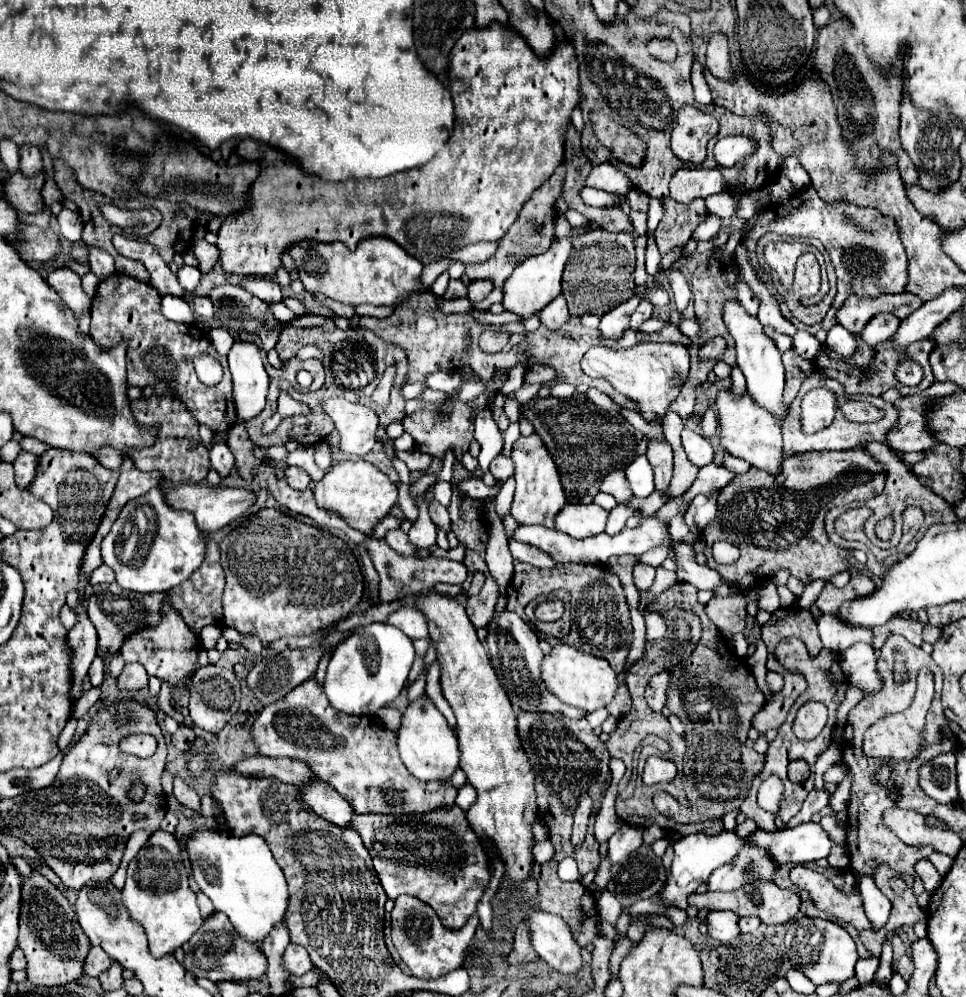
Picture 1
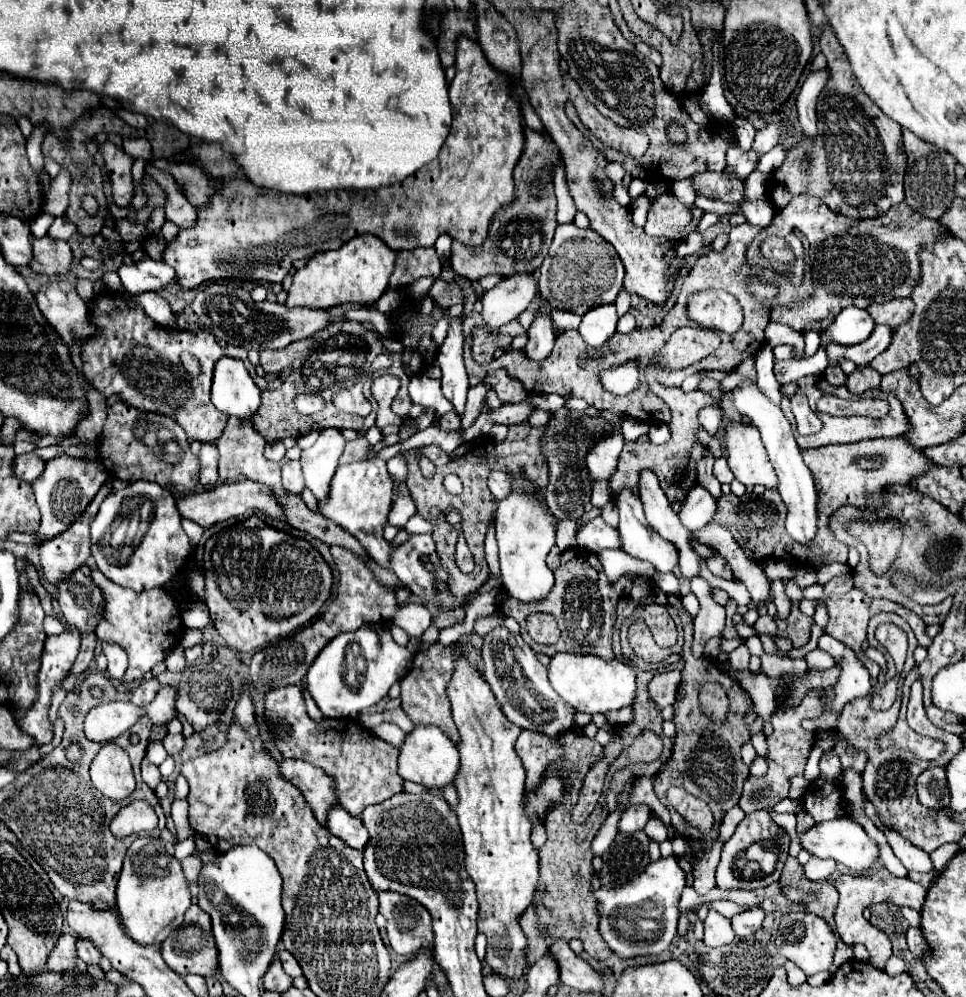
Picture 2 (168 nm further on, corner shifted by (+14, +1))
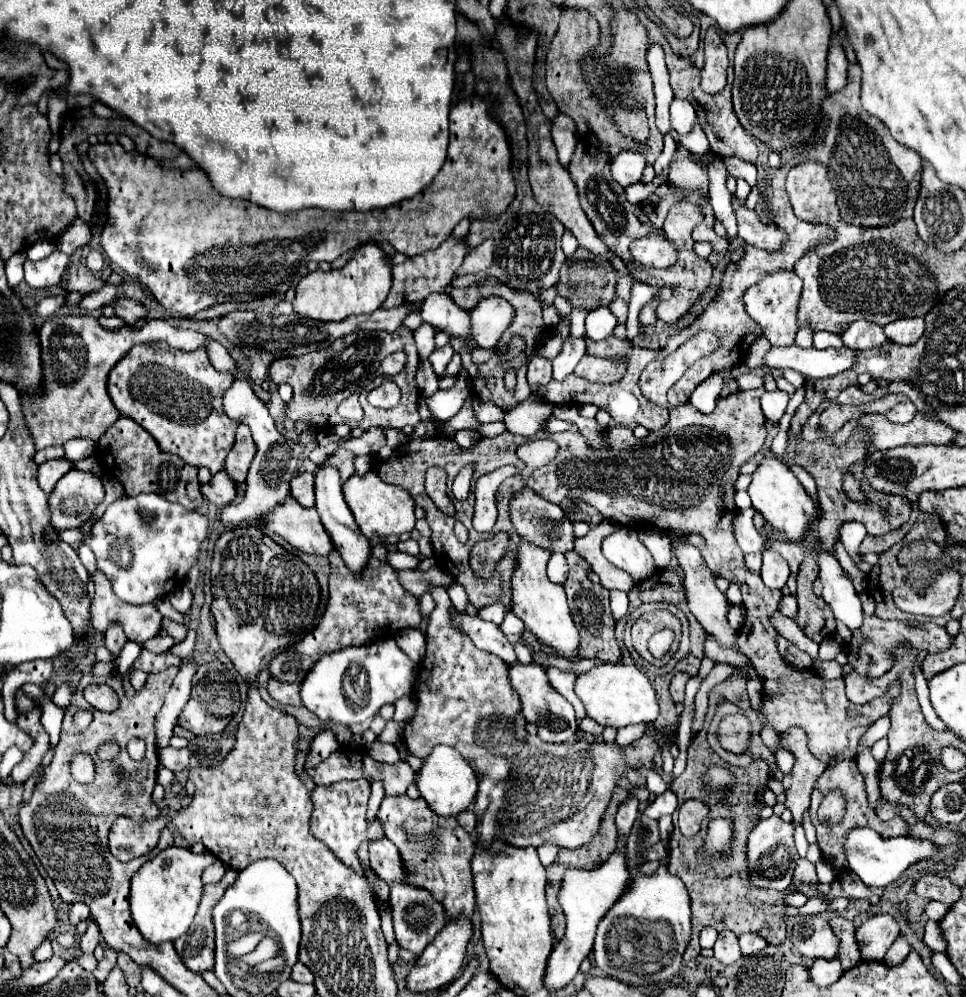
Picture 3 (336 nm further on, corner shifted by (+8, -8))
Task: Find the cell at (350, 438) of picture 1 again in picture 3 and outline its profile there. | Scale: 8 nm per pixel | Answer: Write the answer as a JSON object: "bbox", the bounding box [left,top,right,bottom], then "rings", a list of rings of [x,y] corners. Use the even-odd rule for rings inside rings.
{"bbox":[314,464,370,574],"rings":[[[320,464],[314,472],[314,478],[316,478],[316,510],[322,518],[322,524],[326,528],[326,532],[330,534],[332,542],[336,544],[336,550],[342,554],[344,562],[348,564],[348,568],[358,574],[364,564],[368,562],[368,556],[370,556],[370,542],[368,538],[364,538],[360,532],[358,532],[358,526],[352,518],[352,512],[348,508],[348,504],[344,502],[344,496],[342,496],[342,480],[340,480],[340,472],[336,466],[328,466],[328,464]]]}

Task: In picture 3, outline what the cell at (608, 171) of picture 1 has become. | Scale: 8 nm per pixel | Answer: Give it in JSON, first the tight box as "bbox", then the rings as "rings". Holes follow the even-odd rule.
{"bbox":[612,152,646,188],"rings":[[[622,152],[612,160],[612,178],[618,180],[618,184],[626,188],[640,180],[644,166],[646,166],[644,156],[636,154],[628,158],[628,152]]]}

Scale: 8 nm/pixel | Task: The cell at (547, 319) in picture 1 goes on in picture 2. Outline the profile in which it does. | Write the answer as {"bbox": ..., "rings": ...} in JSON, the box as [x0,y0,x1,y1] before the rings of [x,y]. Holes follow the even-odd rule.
{"bbox":[524,313,556,361],"rings":[[[536,313],[536,319],[528,329],[528,345],[524,347],[526,357],[532,361],[546,359],[554,347],[554,341],[556,341],[556,335],[552,331],[552,321]]]}

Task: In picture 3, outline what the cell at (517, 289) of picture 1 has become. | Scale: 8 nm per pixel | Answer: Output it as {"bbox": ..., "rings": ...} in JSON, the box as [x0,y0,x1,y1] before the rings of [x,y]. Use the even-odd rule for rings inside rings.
{"bbox":[470,296,516,348],"rings":[[[490,296],[482,300],[476,308],[472,308],[470,316],[476,344],[482,348],[494,348],[502,338],[502,334],[510,328],[516,310],[504,298]]]}

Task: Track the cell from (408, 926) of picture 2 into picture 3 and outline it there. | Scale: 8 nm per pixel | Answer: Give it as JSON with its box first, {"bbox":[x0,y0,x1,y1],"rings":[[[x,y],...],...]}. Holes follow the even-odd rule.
{"bbox":[390,884,446,956],"rings":[[[394,884],[390,890],[390,904],[392,904],[392,920],[394,920],[394,932],[400,948],[410,950],[412,954],[420,956],[424,948],[432,942],[432,938],[446,926],[446,916],[440,904],[428,896],[428,892],[420,888],[412,888],[406,884]],[[418,908],[418,910],[412,910]]]}

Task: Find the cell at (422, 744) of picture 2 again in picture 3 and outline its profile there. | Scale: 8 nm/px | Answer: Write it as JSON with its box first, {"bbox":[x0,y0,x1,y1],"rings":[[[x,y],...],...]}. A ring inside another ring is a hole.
{"bbox":[414,744,478,816],"rings":[[[442,744],[434,746],[430,756],[422,762],[422,768],[416,774],[414,784],[418,786],[420,796],[428,802],[428,806],[440,816],[456,816],[458,812],[466,810],[476,798],[476,790],[478,790],[476,774],[468,766],[468,762],[462,760],[462,756],[454,748]]]}

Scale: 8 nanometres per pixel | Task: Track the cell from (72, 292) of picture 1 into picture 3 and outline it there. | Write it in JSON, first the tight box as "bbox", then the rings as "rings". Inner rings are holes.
{"bbox":[22,314,234,450],"rings":[[[66,314],[50,318],[40,326],[40,342],[44,380],[48,380],[48,396],[44,396],[44,400],[34,406],[32,400],[28,400],[28,404],[22,404],[28,428],[34,434],[38,450],[46,446],[62,446],[72,438],[98,440],[120,418],[120,412],[114,408],[106,392],[106,376],[112,370],[112,364],[116,364],[116,360],[120,360],[120,356],[124,356],[124,352],[128,352],[128,348],[136,344],[166,342],[170,348],[182,352],[192,352],[204,346],[208,348],[208,354],[212,356],[212,364],[216,364],[216,368],[234,374],[234,360],[220,342],[208,340],[206,334],[196,330],[174,328],[166,318],[150,318],[140,330],[130,324],[124,324],[120,330],[106,330],[92,316]]]}

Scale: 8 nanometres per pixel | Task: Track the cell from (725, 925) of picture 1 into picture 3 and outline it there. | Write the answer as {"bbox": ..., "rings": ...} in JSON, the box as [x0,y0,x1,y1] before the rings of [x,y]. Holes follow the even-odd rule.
{"bbox":[714,932,742,964],"rings":[[[720,932],[714,944],[714,958],[722,964],[732,964],[742,956],[738,946],[738,936],[734,932]]]}

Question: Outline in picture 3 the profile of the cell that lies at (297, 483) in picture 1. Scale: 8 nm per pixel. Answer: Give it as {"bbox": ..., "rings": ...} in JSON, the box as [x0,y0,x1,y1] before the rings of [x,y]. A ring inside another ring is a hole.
{"bbox":[290,472,314,506],"rings":[[[298,472],[290,482],[290,494],[304,506],[314,506],[314,476],[308,472]]]}

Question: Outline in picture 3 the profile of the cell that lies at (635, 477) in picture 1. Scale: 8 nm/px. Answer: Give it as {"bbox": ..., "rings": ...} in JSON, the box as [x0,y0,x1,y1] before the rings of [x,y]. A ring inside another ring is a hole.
{"bbox":[638,530,672,570],"rings":[[[640,530],[638,538],[650,550],[658,570],[670,568],[672,546],[670,546],[670,538],[668,538],[666,532],[660,532],[660,530]]]}

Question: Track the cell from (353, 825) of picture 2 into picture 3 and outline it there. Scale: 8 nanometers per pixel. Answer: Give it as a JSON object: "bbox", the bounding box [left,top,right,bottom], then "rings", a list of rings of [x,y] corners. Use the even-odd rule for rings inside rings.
{"bbox":[370,840,404,880],"rings":[[[374,840],[370,842],[370,862],[372,862],[372,870],[384,878],[384,880],[400,880],[400,876],[404,876],[404,870],[400,868],[400,854],[396,852],[396,846],[386,840]]]}

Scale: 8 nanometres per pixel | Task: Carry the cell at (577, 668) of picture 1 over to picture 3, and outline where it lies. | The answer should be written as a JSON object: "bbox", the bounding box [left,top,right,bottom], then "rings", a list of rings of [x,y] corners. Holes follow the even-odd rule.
{"bbox":[574,664,658,728],"rings":[[[600,664],[592,670],[578,674],[574,692],[582,700],[586,714],[602,726],[624,728],[630,724],[652,724],[658,716],[658,702],[650,680],[636,668],[624,664]]]}

